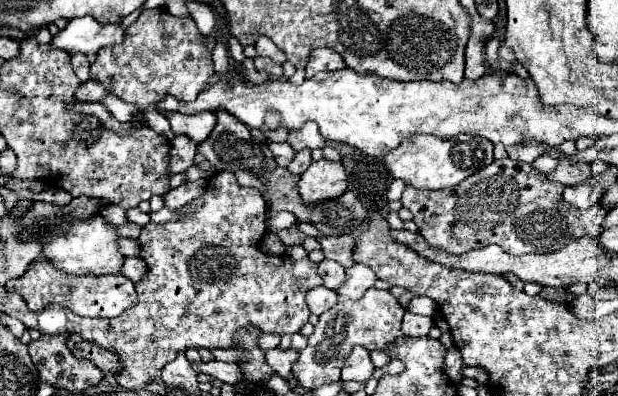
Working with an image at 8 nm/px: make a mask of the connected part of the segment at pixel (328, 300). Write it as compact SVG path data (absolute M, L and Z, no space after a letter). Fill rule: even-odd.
M319 286L319 288L313 288L307 292L305 302L307 302L309 310L319 316L337 304L337 294L325 286Z

